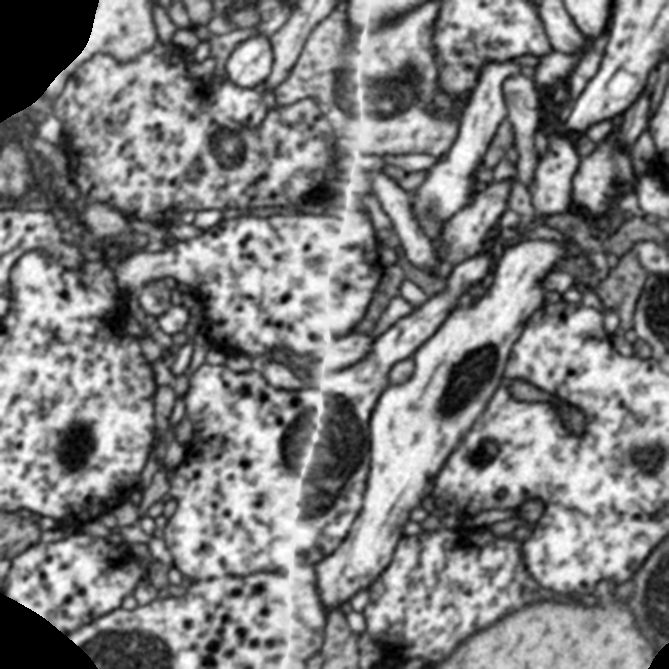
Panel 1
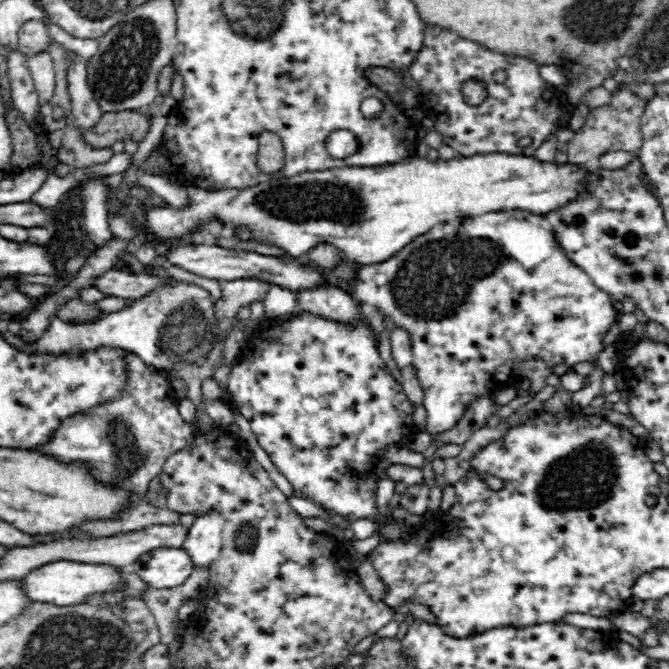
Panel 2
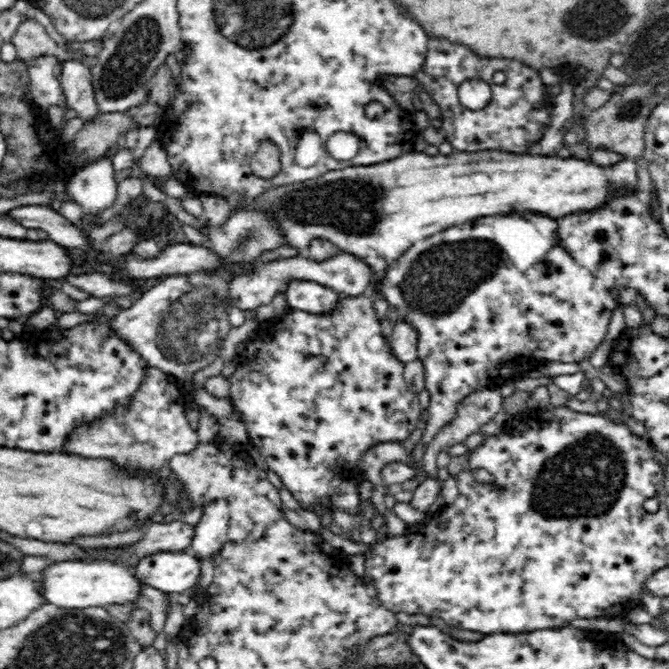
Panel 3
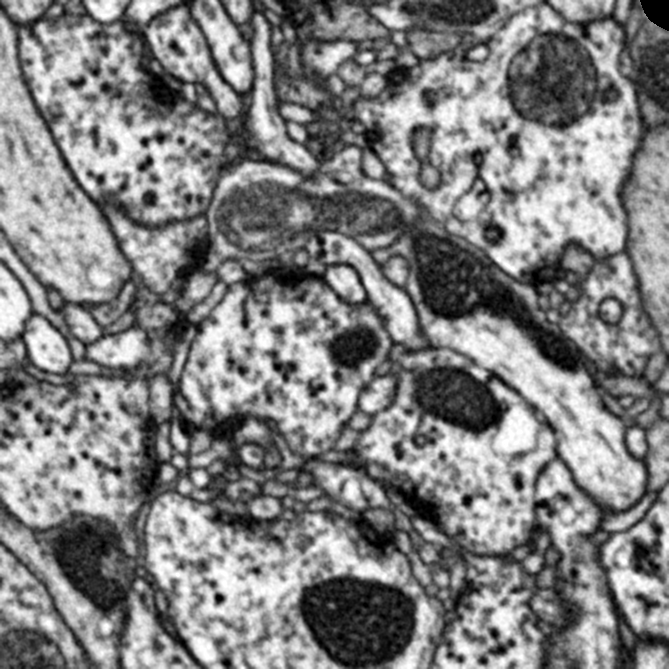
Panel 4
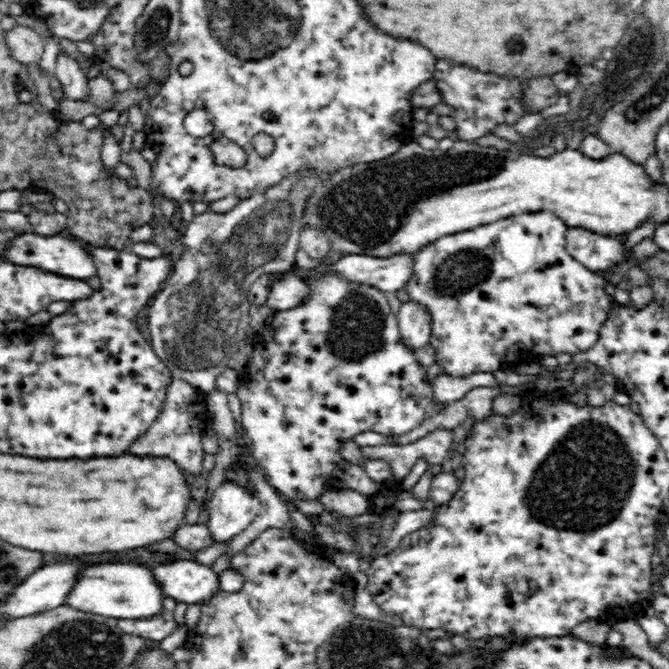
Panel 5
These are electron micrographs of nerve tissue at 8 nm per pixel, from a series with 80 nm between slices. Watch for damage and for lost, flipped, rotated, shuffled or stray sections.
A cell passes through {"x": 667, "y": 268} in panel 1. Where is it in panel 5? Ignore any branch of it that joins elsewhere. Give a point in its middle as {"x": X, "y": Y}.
{"x": 75, "y": 85}

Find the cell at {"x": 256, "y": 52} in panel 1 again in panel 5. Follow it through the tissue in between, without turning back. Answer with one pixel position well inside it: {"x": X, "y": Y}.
{"x": 188, "y": 581}

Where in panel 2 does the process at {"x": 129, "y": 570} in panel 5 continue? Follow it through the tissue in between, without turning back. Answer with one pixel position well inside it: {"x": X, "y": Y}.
{"x": 65, "y": 583}

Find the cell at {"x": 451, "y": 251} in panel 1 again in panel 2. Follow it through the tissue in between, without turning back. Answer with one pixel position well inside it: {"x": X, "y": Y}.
{"x": 128, "y": 286}

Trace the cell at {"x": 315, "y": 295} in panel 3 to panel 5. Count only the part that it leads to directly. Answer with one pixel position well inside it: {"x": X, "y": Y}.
{"x": 287, "y": 292}

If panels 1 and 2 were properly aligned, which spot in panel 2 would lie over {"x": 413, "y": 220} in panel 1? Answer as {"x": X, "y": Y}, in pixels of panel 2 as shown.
{"x": 199, "y": 336}

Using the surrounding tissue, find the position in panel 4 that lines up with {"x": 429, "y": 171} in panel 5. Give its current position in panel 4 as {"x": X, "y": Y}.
{"x": 522, "y": 317}

